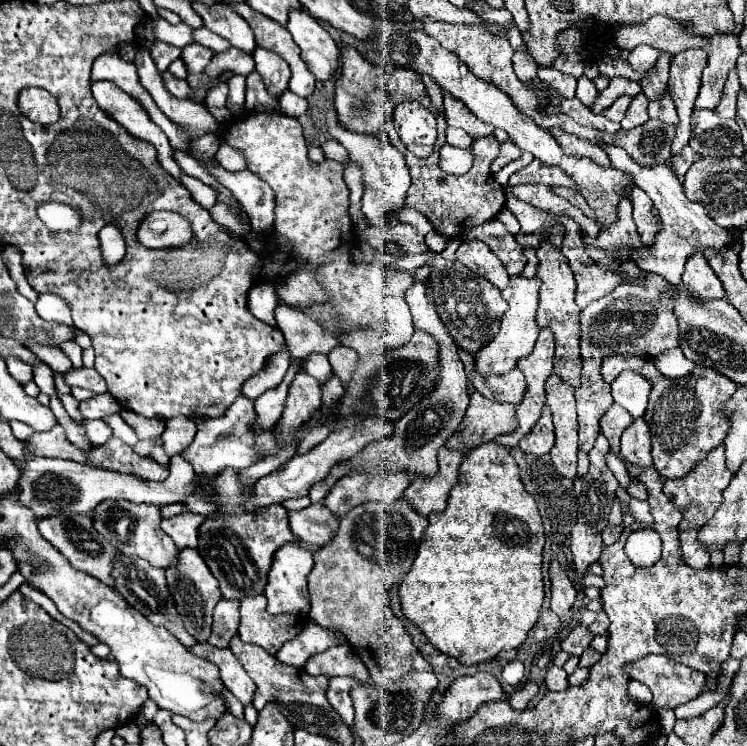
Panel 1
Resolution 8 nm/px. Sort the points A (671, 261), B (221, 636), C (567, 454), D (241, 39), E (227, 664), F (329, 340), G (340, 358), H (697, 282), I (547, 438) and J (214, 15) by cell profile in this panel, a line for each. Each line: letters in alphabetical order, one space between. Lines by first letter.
A
B
C
D J
E
F
G
H
I

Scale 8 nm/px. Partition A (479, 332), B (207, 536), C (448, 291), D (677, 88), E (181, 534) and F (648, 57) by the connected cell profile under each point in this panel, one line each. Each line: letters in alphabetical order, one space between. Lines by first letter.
A C
B
D
E
F

